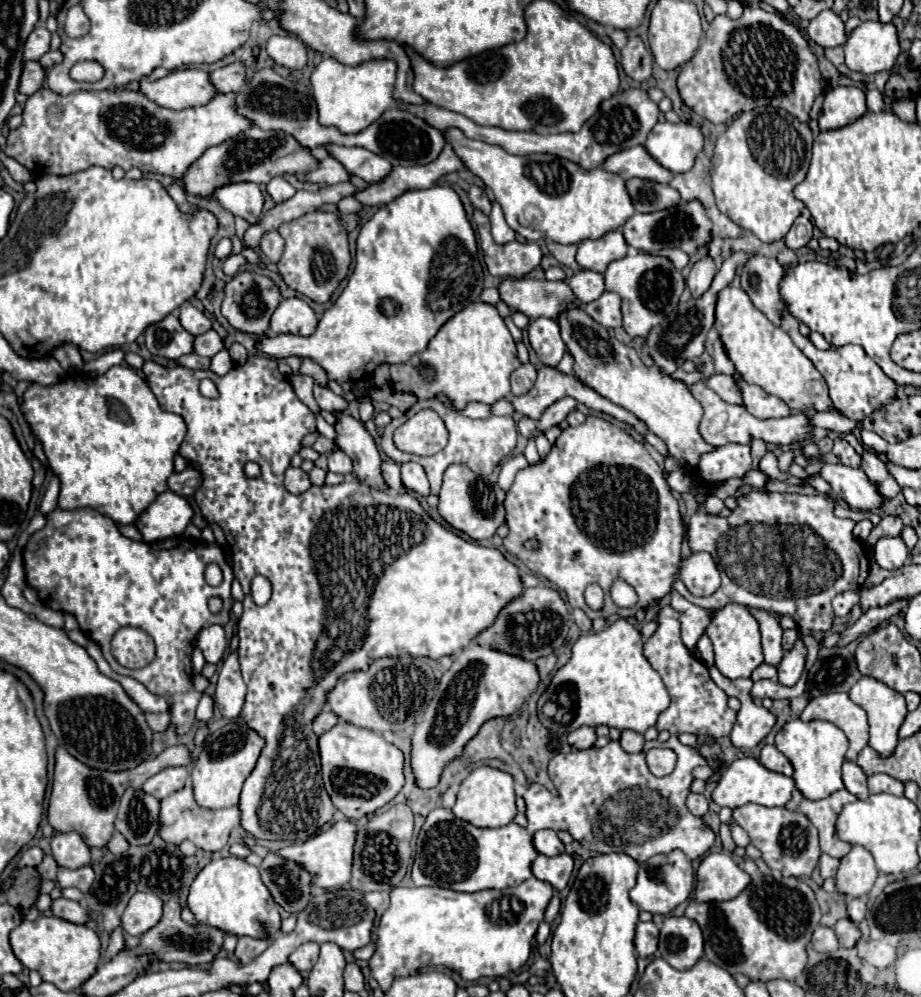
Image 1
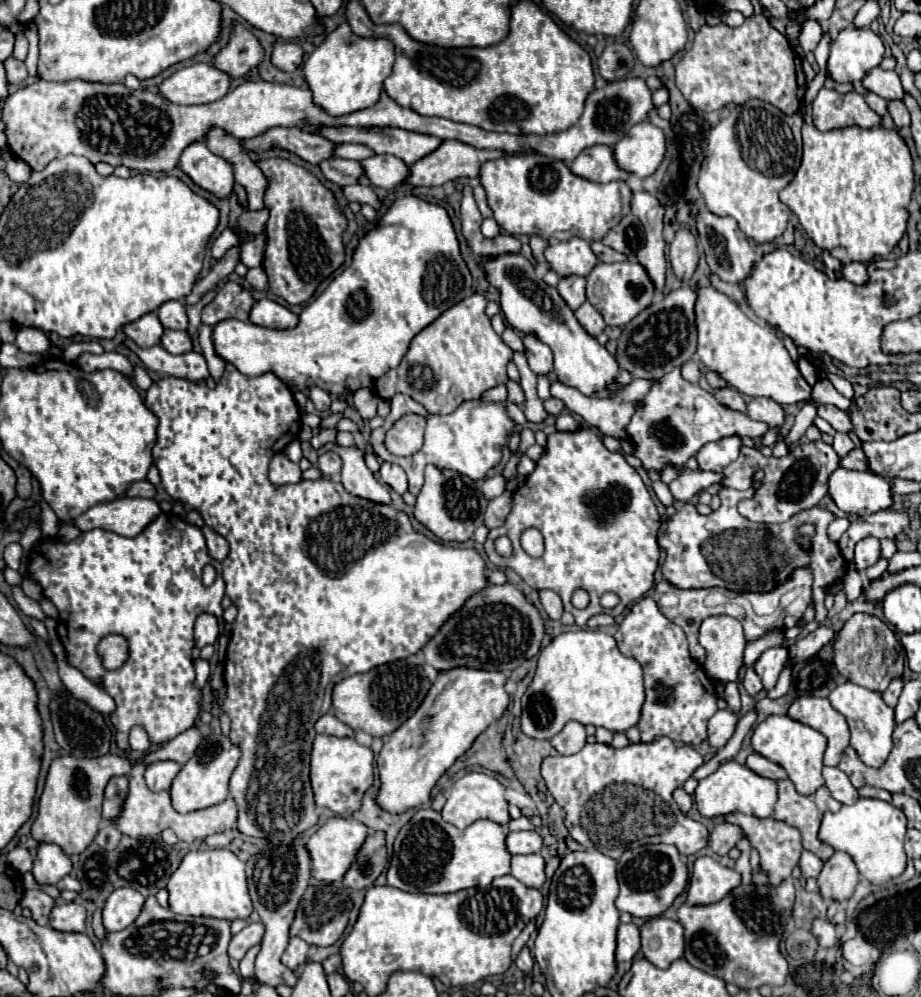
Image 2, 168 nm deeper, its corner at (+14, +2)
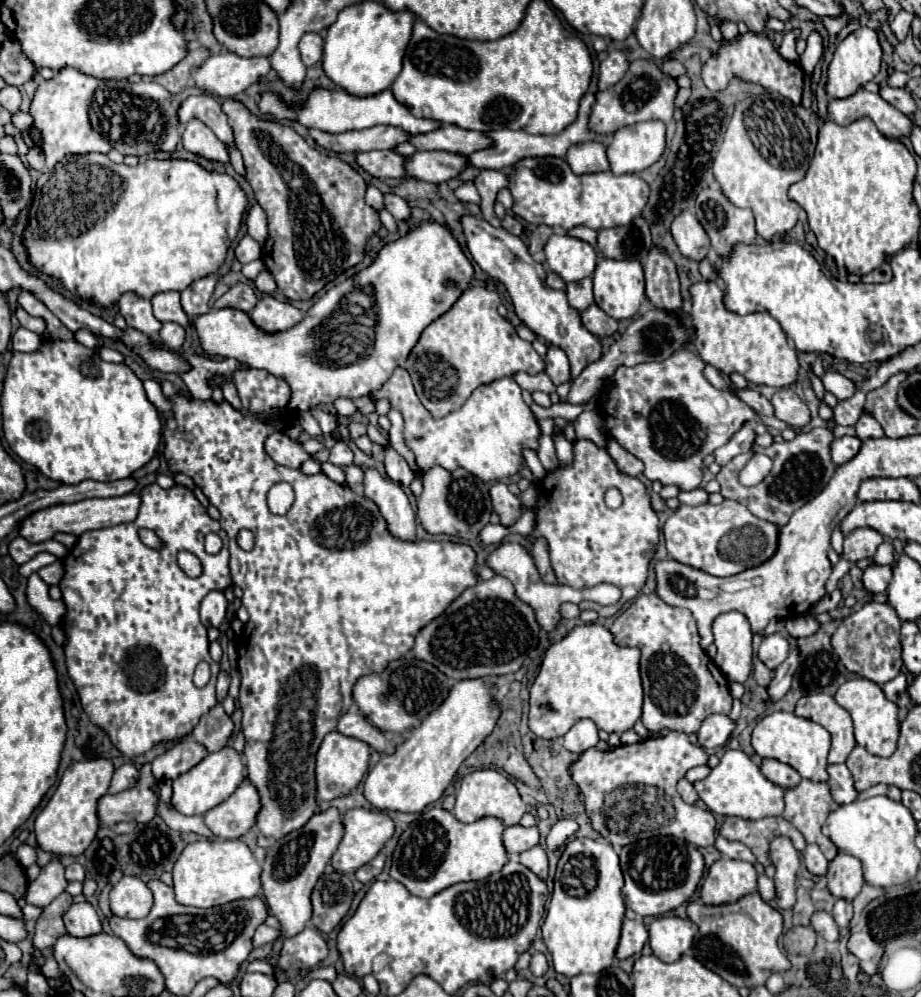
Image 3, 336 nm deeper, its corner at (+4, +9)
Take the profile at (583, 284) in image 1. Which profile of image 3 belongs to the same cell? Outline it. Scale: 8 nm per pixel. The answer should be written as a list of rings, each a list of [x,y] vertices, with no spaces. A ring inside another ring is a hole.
[[[584,278],[580,282],[570,282],[566,286],[566,294],[568,294],[568,302],[572,308],[576,308],[578,312],[584,312],[586,308],[590,308],[594,304],[594,296],[592,296],[592,278]]]

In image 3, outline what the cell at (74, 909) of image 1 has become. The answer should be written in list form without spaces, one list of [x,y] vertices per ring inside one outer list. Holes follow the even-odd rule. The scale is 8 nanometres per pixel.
[[[76,902],[70,906],[70,910],[64,914],[64,924],[68,928],[70,936],[76,938],[88,938],[102,932],[102,924],[98,920],[96,910],[88,902]]]

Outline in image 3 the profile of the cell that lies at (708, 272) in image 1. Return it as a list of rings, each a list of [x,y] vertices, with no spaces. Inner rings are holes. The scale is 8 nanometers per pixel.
[[[682,210],[672,220],[670,232],[672,232],[672,238],[678,246],[678,250],[686,258],[692,258],[692,260],[700,262],[708,254],[708,248],[710,248],[708,234],[704,232],[704,228],[700,226],[700,222],[696,220],[696,216],[692,212]]]

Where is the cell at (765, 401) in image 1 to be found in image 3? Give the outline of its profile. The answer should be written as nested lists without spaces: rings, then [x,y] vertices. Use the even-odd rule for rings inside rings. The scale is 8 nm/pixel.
[[[782,388],[772,396],[776,418],[784,420],[794,430],[802,430],[810,422],[810,410],[802,398],[790,388]]]

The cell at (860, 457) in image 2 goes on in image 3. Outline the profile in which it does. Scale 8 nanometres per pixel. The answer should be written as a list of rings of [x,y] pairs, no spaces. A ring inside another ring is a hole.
[[[844,436],[844,438],[836,438],[832,444],[830,444],[830,458],[832,462],[838,466],[838,464],[844,464],[848,462],[852,456],[856,456],[856,452],[860,450],[860,440],[858,438],[852,438],[852,436]]]

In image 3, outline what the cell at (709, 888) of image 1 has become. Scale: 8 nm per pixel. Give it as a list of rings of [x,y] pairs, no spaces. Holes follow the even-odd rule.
[[[720,858],[712,864],[702,888],[700,898],[708,906],[736,902],[746,894],[756,892],[756,870],[744,860]]]

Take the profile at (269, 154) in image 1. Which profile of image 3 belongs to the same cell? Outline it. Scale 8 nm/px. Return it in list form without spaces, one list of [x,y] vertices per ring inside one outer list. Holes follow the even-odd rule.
[[[374,126],[366,130],[328,134],[316,128],[310,128],[310,136],[332,152],[368,152],[368,150],[386,150],[396,148],[402,142],[408,142],[412,134],[396,126]]]

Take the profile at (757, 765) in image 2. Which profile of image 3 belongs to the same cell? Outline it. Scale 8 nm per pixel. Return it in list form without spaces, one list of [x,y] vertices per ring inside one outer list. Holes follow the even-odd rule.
[[[764,758],[762,760],[762,766],[760,766],[760,770],[762,770],[762,774],[772,782],[772,784],[776,784],[776,786],[780,786],[780,788],[794,788],[796,784],[800,784],[800,774],[792,768],[792,766],[788,766],[788,764],[782,764],[782,762],[778,762],[778,760],[770,760],[770,758]]]

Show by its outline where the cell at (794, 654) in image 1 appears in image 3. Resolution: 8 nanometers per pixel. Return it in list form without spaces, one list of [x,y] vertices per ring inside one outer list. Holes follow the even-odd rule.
[[[770,634],[762,640],[760,648],[758,648],[758,658],[770,668],[776,670],[788,656],[790,646],[788,640],[782,634]]]

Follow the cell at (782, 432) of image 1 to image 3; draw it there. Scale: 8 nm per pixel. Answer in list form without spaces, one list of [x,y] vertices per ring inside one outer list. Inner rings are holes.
[[[684,348],[684,350],[674,352],[674,354],[672,354],[668,360],[664,360],[664,362],[648,362],[648,364],[636,364],[636,366],[618,366],[616,372],[614,372],[612,378],[610,378],[608,390],[604,392],[604,398],[600,400],[600,414],[602,414],[602,418],[604,418],[604,428],[606,428],[608,436],[610,436],[612,440],[616,440],[626,452],[634,454],[636,458],[640,458],[640,460],[644,462],[644,476],[646,476],[650,482],[658,480],[662,486],[672,484],[672,486],[678,486],[680,490],[694,490],[694,488],[698,488],[700,482],[702,482],[702,474],[704,474],[704,470],[702,470],[702,460],[704,460],[708,454],[712,454],[716,448],[724,446],[724,444],[732,438],[732,434],[740,430],[740,426],[742,426],[746,420],[756,418],[756,412],[754,412],[748,404],[744,404],[734,392],[716,390],[716,388],[706,380],[706,376],[704,376],[704,366],[706,366],[706,364],[698,358],[698,354],[696,354],[694,348]]]

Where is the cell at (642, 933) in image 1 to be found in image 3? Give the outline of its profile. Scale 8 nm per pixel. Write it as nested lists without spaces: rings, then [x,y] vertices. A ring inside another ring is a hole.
[[[640,918],[624,920],[622,936],[620,936],[620,942],[616,948],[616,958],[624,960],[624,958],[630,958],[634,954],[640,954],[646,940],[648,940],[648,930]]]

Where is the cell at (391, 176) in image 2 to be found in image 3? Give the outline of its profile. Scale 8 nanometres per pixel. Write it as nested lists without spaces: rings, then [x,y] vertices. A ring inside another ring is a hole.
[[[418,152],[408,156],[406,172],[416,180],[442,184],[458,178],[468,168],[468,156],[452,152]]]

